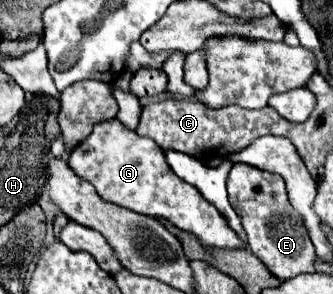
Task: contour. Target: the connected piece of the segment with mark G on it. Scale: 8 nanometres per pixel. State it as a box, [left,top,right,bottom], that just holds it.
[69,118,247,248]

